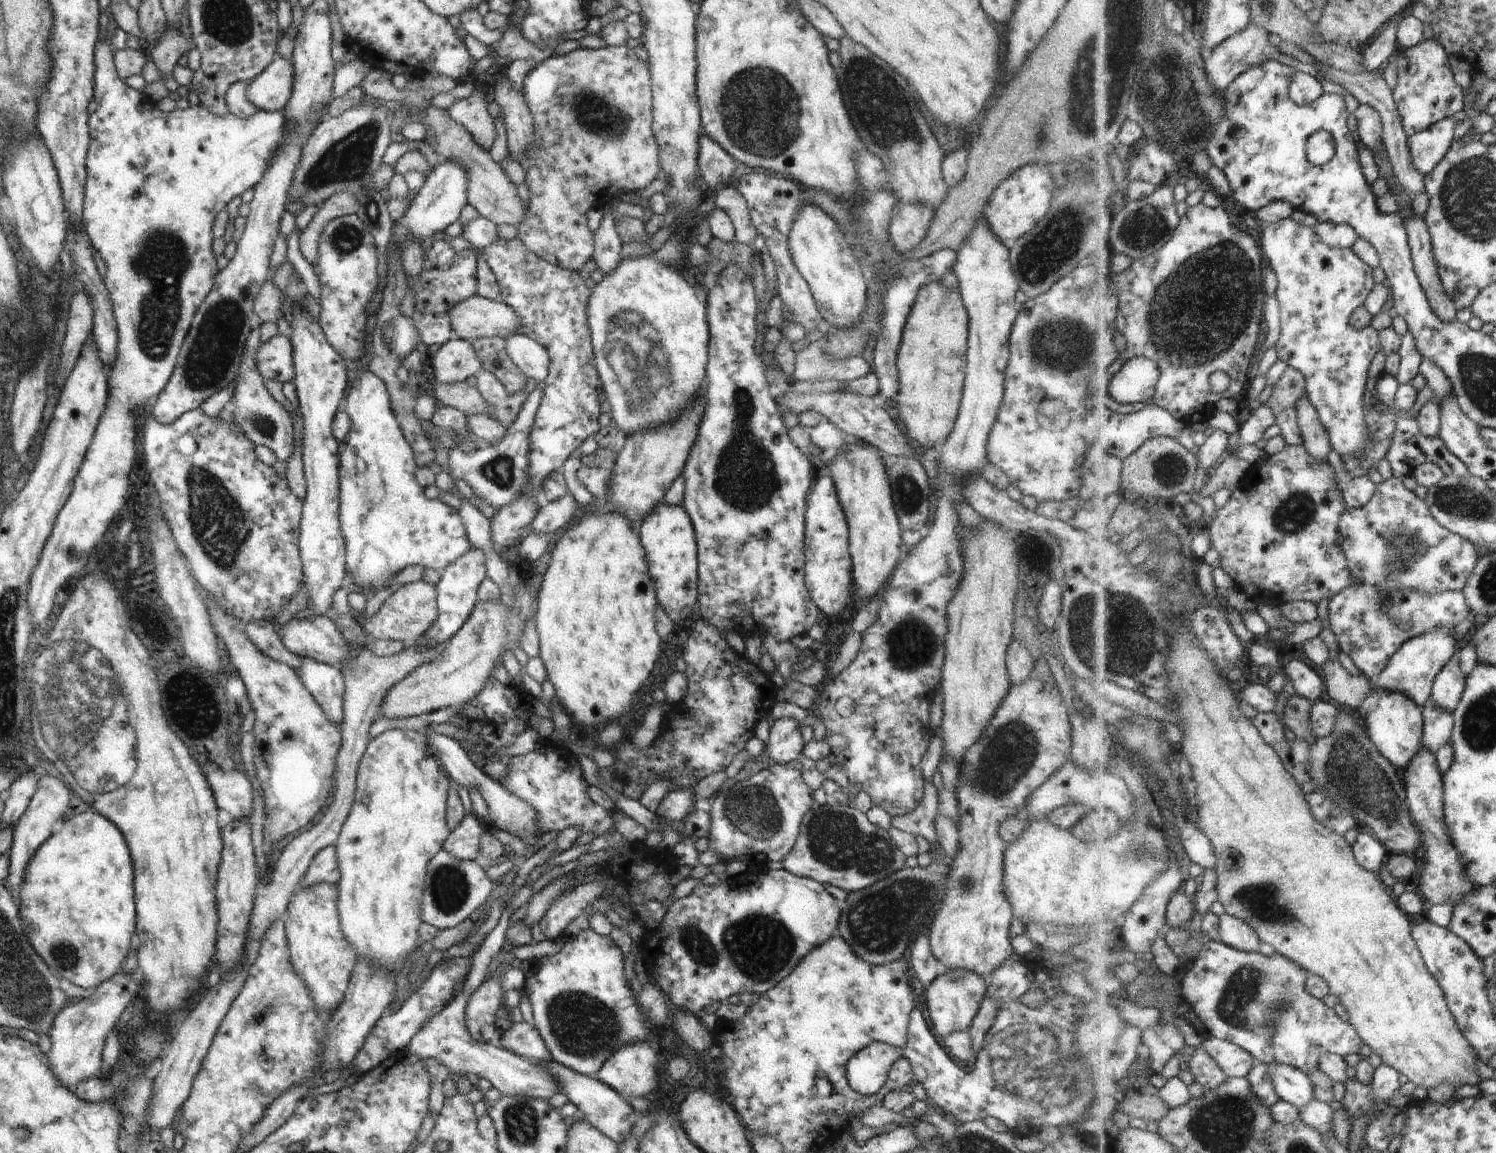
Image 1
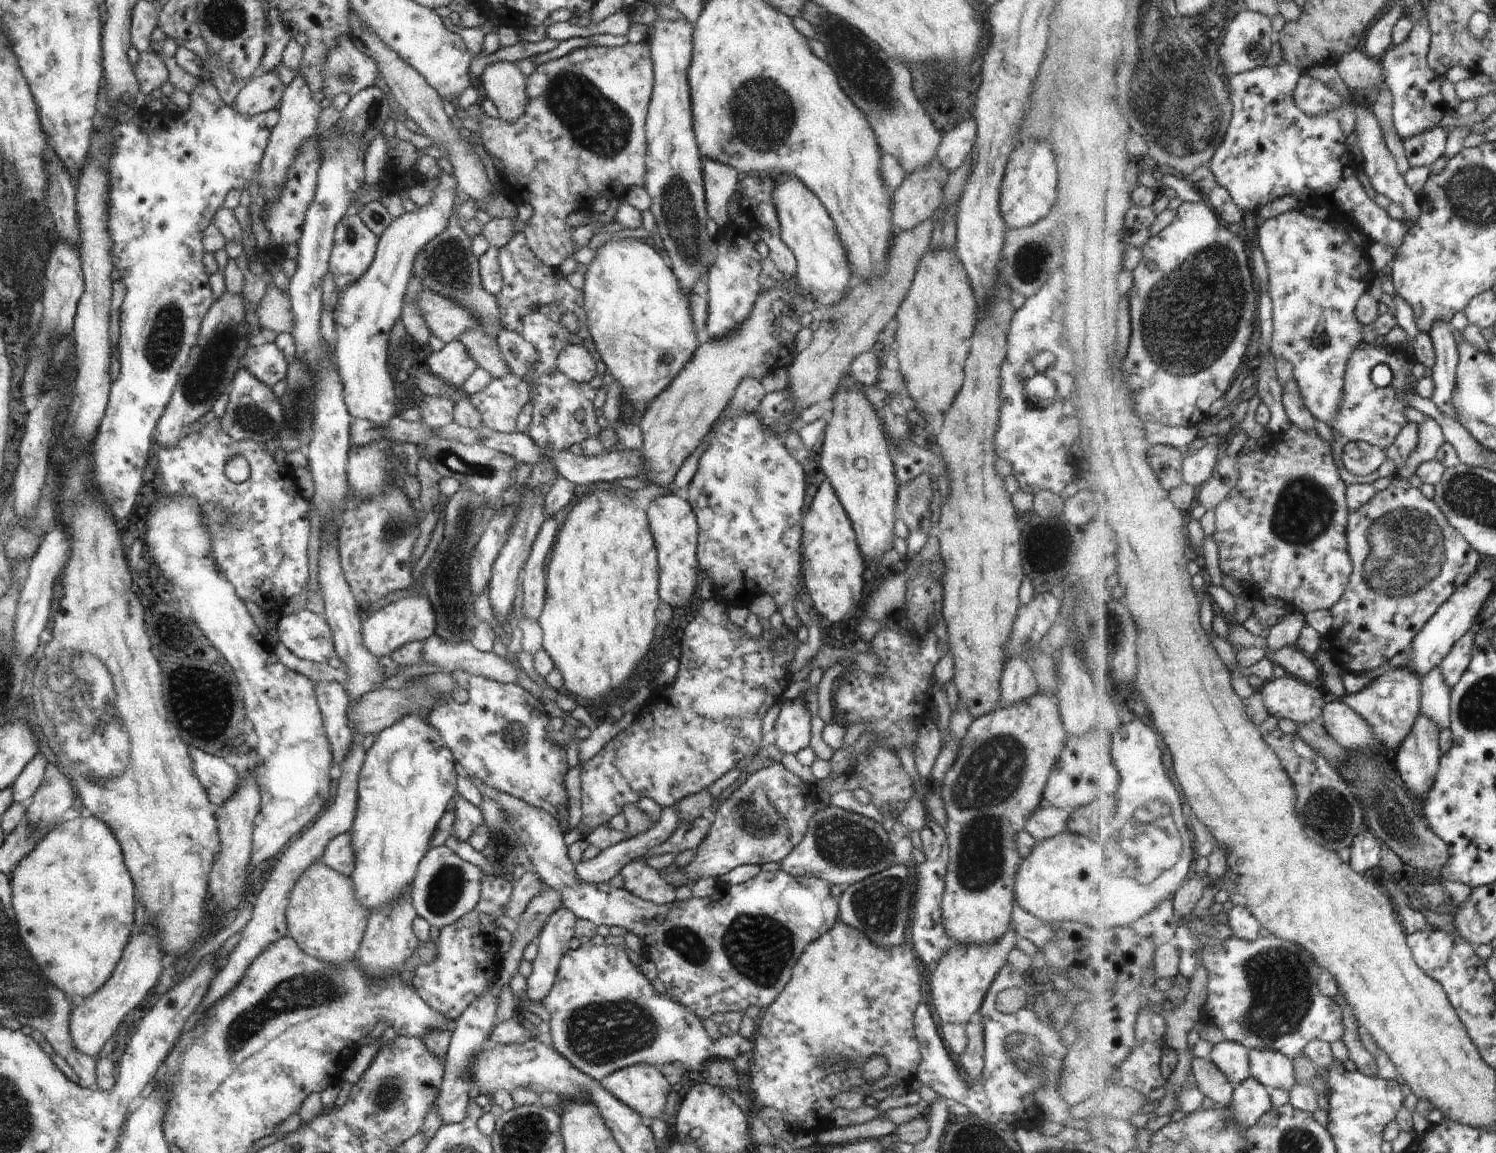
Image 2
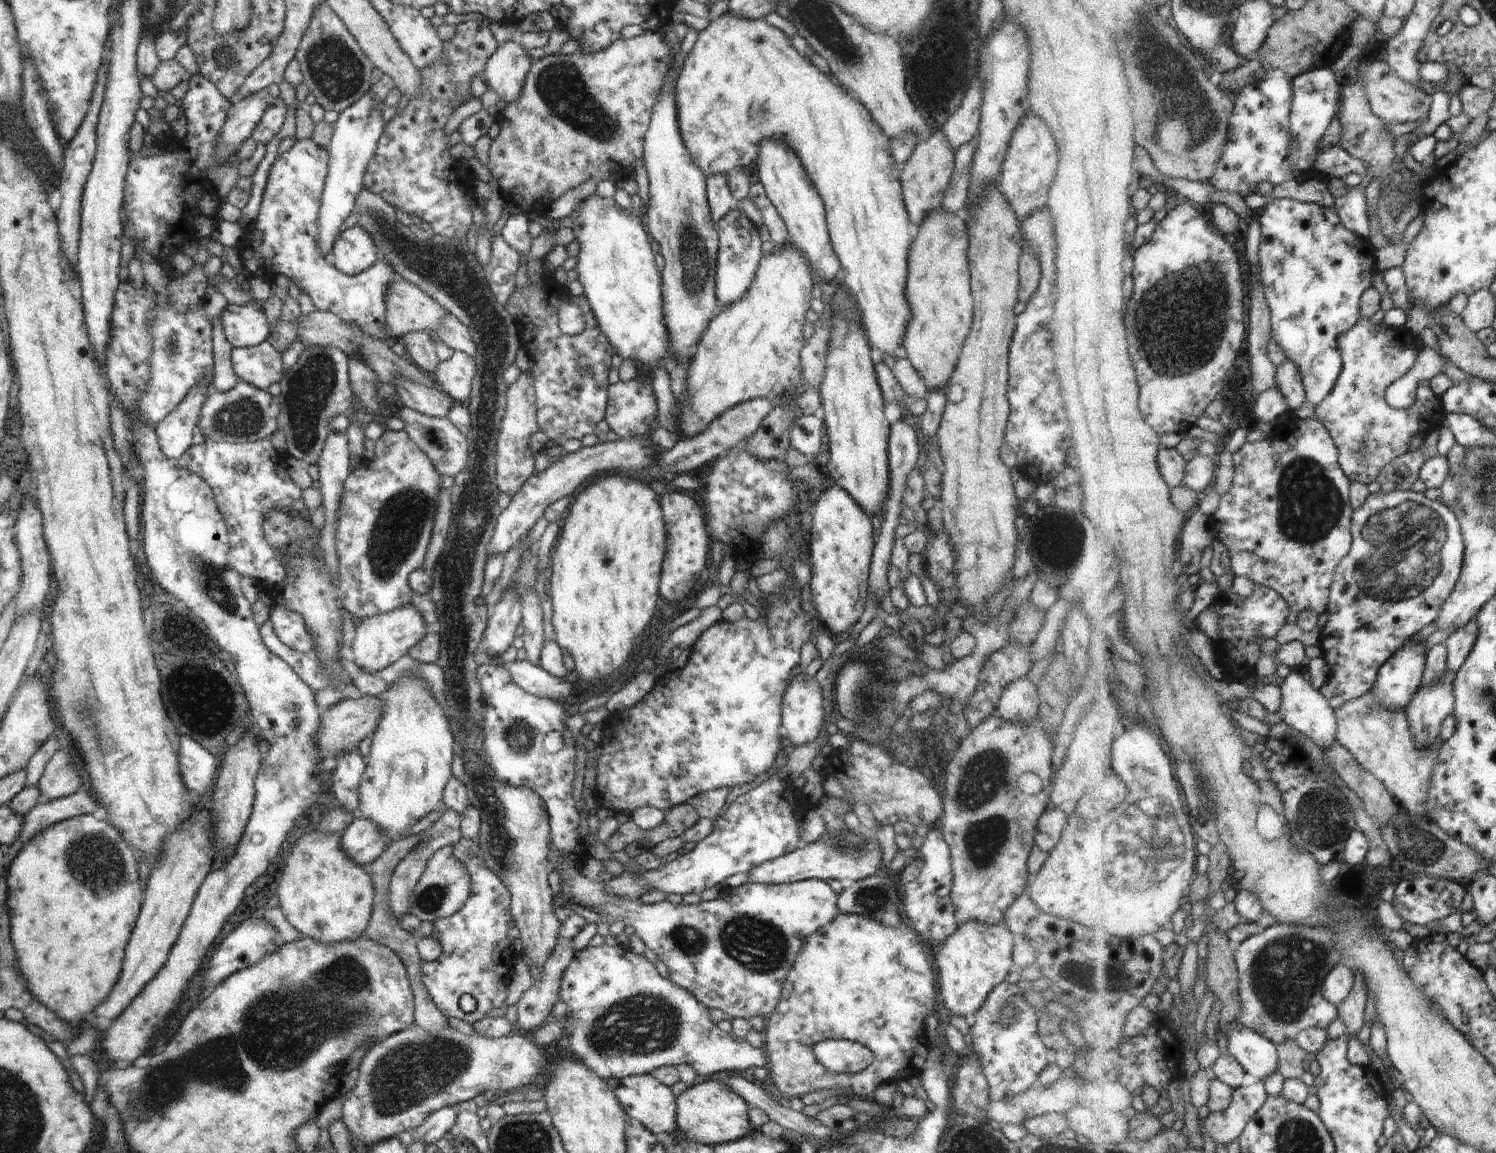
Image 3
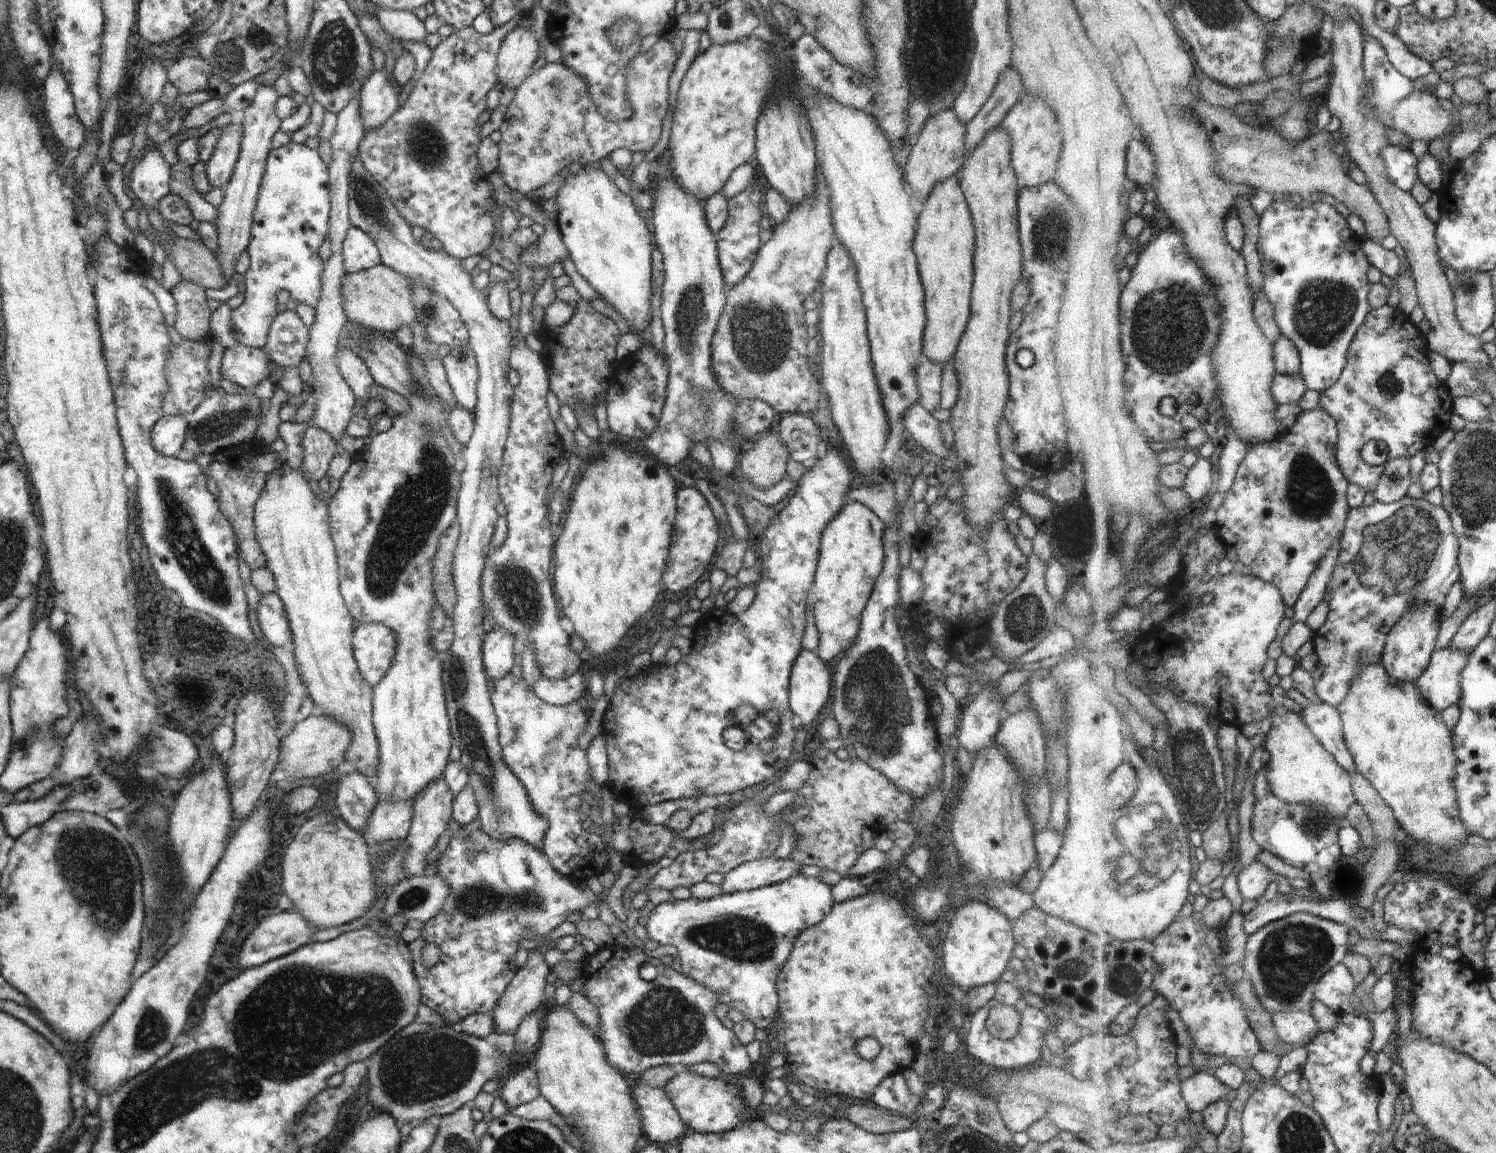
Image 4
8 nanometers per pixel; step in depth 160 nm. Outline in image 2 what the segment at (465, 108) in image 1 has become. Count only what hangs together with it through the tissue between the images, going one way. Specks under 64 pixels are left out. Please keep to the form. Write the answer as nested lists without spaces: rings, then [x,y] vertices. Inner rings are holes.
[[[645,42],[639,45],[633,45],[632,43],[626,43],[624,46],[611,48],[590,46],[582,49],[572,50],[570,54],[563,58],[552,60],[546,63],[542,63],[535,68],[534,72],[525,78],[526,95],[528,96],[528,106],[526,106],[526,112],[524,116],[520,118],[518,123],[505,124],[504,122],[494,120],[488,117],[479,103],[475,103],[472,106],[466,108],[469,118],[477,118],[479,123],[479,132],[481,134],[482,142],[485,150],[490,156],[494,158],[500,158],[505,168],[505,174],[512,174],[516,180],[520,180],[520,186],[524,186],[524,192],[528,192],[532,198],[526,198],[530,204],[536,204],[538,202],[544,202],[544,210],[542,212],[536,212],[532,214],[532,218],[528,222],[521,224],[522,236],[526,238],[528,248],[534,256],[551,268],[559,268],[559,266],[567,259],[572,259],[574,254],[580,250],[580,246],[573,244],[573,232],[574,229],[568,226],[566,218],[569,214],[576,211],[589,210],[589,206],[598,197],[605,197],[606,199],[619,198],[623,199],[628,189],[631,186],[642,187],[646,184],[646,152],[647,141],[645,134],[645,124],[647,120],[647,114],[649,110],[649,104],[651,100],[652,90],[654,85],[654,74],[652,68],[652,60],[650,58],[648,49],[645,46]]]

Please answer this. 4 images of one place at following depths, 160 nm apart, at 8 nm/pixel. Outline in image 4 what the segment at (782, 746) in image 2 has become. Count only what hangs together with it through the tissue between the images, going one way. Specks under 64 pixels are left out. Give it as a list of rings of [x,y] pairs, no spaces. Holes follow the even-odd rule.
[[[801,649],[794,660],[789,680],[790,710],[796,723],[810,728],[830,696],[830,673],[814,652]]]

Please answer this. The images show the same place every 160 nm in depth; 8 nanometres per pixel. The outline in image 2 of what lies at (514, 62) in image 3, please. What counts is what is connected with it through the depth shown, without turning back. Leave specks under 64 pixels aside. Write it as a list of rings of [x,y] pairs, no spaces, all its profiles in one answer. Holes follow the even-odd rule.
[[[494,62],[484,68],[479,76],[486,98],[490,99],[505,124],[518,123],[526,112],[525,75],[514,62]]]

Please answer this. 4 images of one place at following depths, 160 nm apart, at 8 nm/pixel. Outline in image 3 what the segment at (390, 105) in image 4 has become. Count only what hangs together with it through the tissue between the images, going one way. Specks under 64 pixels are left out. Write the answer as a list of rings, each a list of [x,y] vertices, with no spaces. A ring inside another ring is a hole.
[[[368,92],[356,103],[348,106],[340,112],[340,117],[334,123],[332,139],[328,144],[328,172],[324,190],[320,196],[320,212],[318,212],[318,232],[316,232],[316,246],[324,260],[331,260],[334,242],[340,234],[343,222],[353,216],[354,208],[358,200],[358,194],[362,192],[364,185],[364,174],[368,164],[374,158],[376,146],[385,123],[382,119],[383,112],[376,108],[376,102],[372,98],[372,92]]]

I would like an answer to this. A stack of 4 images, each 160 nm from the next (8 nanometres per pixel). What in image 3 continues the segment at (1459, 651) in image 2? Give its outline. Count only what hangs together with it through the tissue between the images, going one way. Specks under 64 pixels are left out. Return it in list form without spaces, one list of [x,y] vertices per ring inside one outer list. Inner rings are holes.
[[[1474,618],[1468,626],[1464,626],[1451,634],[1447,639],[1449,652],[1449,670],[1458,674],[1469,660],[1480,635],[1477,618]]]

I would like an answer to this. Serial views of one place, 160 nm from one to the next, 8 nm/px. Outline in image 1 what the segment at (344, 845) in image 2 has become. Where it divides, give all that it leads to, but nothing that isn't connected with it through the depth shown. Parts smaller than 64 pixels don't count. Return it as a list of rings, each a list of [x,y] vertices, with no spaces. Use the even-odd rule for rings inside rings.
[[[334,845],[323,848],[312,859],[301,886],[316,883],[337,884],[340,880],[340,869]]]

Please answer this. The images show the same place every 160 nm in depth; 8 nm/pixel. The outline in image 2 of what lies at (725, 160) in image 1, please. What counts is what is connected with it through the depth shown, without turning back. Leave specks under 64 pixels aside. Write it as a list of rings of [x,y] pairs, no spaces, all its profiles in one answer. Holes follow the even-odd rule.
[[[702,157],[702,176],[707,214],[718,229],[726,228],[732,222],[728,206],[732,194],[739,189],[738,172],[722,162]]]

